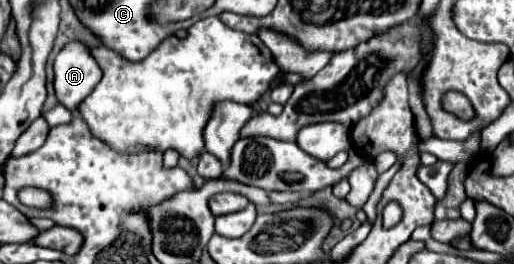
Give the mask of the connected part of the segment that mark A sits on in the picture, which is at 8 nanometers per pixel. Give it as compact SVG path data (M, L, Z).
M82 41L66 43L56 55L54 89L64 107L74 111L100 79L102 71Z

